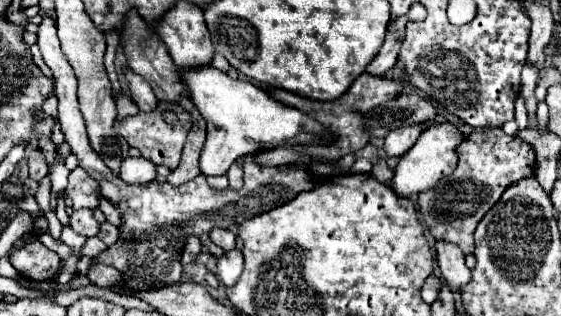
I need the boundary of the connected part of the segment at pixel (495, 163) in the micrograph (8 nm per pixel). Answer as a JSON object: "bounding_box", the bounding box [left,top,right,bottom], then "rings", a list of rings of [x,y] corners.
{"bounding_box":[419,128,535,254],"rings":[[[491,128],[487,132],[475,130],[459,146],[457,168],[435,188],[419,194],[419,210],[427,228],[437,240],[453,242],[465,254],[473,254],[473,232],[479,220],[489,212],[489,208],[501,198],[501,194],[509,186],[533,174],[535,152],[531,144],[527,144],[519,136],[507,136],[501,128]]]}

